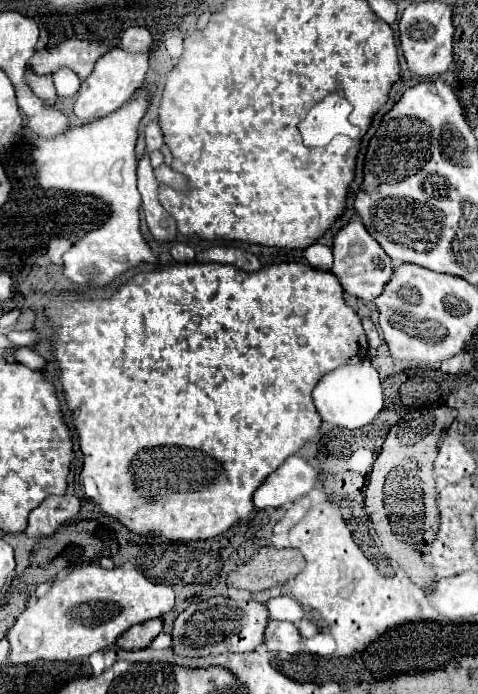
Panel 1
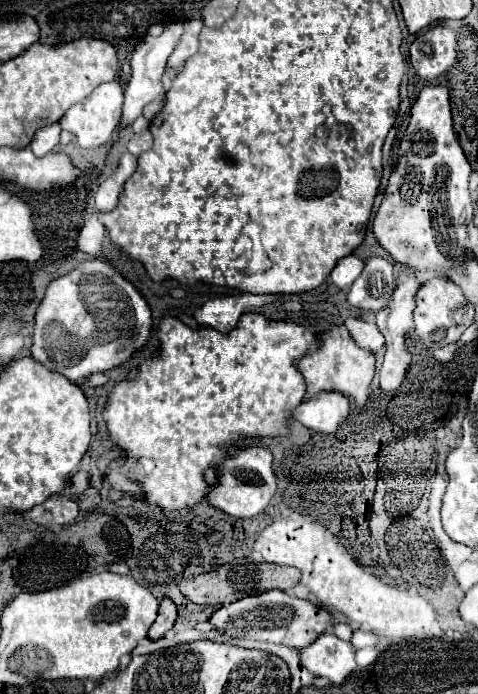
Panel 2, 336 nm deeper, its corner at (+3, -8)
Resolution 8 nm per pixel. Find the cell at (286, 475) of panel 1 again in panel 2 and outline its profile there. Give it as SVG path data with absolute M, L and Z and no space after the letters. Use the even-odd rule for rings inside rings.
M264 447L242 449L236 457L228 457L218 467L218 481L208 493L208 503L232 517L254 517L262 513L276 493L276 475L272 469L272 453Z

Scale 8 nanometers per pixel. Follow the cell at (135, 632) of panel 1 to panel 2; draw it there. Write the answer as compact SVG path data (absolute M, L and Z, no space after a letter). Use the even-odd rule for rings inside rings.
M162 599L160 609L158 609L158 617L148 631L148 639L152 639L152 641L160 639L166 631L170 631L174 627L174 621L176 621L176 605L170 599Z

